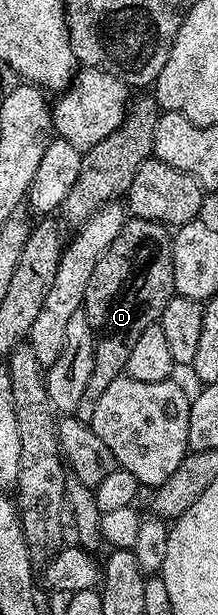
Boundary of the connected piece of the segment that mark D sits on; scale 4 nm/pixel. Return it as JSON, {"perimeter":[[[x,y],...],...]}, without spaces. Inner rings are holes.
{"perimeter":[[[132,217],[131,219],[125,220],[124,226],[122,227],[122,231],[120,232],[120,236],[121,236],[121,238],[124,238],[124,239],[127,239],[127,237],[140,237],[140,242],[138,242],[136,246],[127,245],[127,243],[126,243],[127,240],[124,240],[124,239],[117,241],[114,246],[114,258],[116,257],[117,263],[120,265],[124,265],[124,264],[132,265],[132,270],[130,270],[129,273],[125,275],[124,281],[120,277],[116,277],[113,279],[112,285],[114,288],[116,288],[116,290],[114,290],[113,293],[100,293],[97,295],[96,298],[93,299],[93,301],[92,301],[92,298],[85,300],[85,302],[82,306],[84,314],[86,315],[86,319],[88,320],[88,322],[90,323],[90,327],[92,328],[92,332],[95,333],[95,335],[96,335],[96,342],[94,343],[94,371],[90,371],[90,379],[86,383],[86,391],[82,391],[82,399],[78,399],[78,407],[76,408],[74,415],[75,415],[75,417],[78,418],[78,420],[87,421],[89,423],[92,422],[92,420],[94,419],[94,407],[98,407],[98,399],[102,399],[102,391],[106,391],[106,387],[110,387],[110,383],[114,383],[114,379],[118,379],[119,377],[121,377],[121,375],[125,372],[125,370],[127,370],[128,360],[130,359],[130,350],[133,349],[134,342],[136,342],[138,340],[138,335],[142,335],[142,331],[146,331],[146,327],[150,327],[151,325],[155,325],[155,324],[157,324],[157,322],[159,322],[160,316],[162,315],[162,311],[166,307],[166,303],[168,302],[169,299],[171,299],[174,296],[175,291],[176,291],[176,288],[174,287],[174,251],[172,250],[173,234],[170,232],[169,226],[163,225],[162,223],[158,223],[157,221],[147,221],[146,219],[142,219],[141,217]]]}

